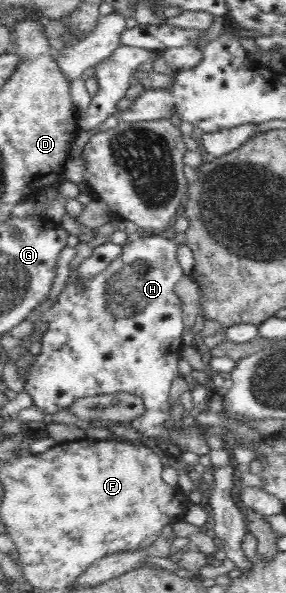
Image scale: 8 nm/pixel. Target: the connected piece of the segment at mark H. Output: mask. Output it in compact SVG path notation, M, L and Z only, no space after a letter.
M159 234L126 243L122 245L121 256L115 258L105 272L66 283L58 301L42 312L38 323L42 322L47 329L43 330L41 350L30 368L24 391L31 395L33 404L47 417L67 408L78 398L127 392L141 397L146 406L145 414L130 423L137 432L160 442L171 442L183 452L195 452L199 456L209 454L210 448L200 427L183 426L181 429L182 425L178 424L169 429L164 426L172 413L169 389L179 375L177 361L187 344L182 302L174 291L177 282L185 275L177 261L177 246L173 239Z

